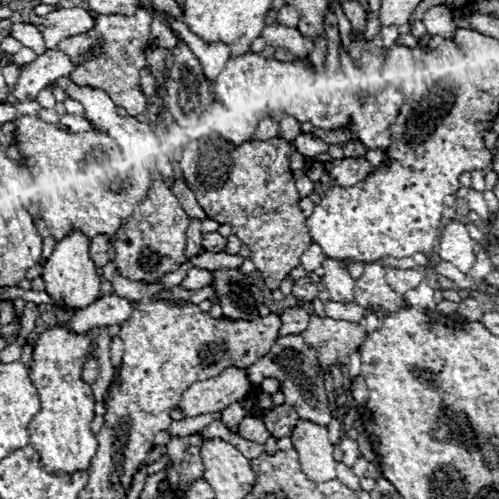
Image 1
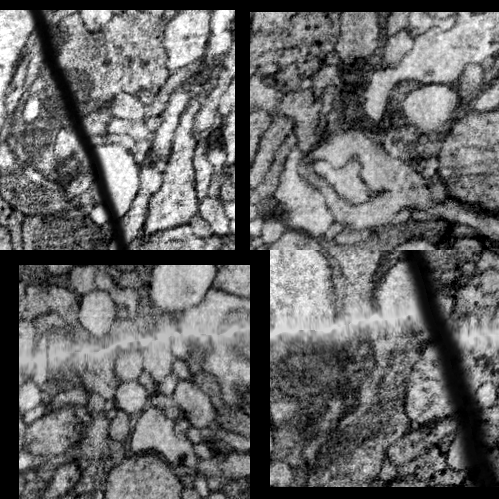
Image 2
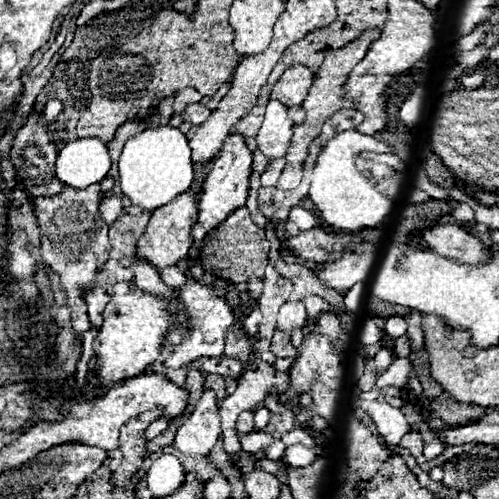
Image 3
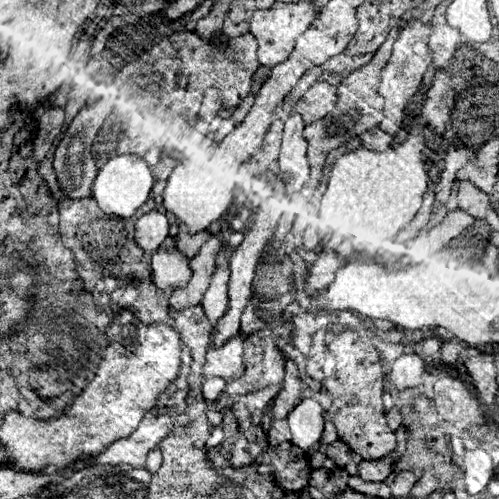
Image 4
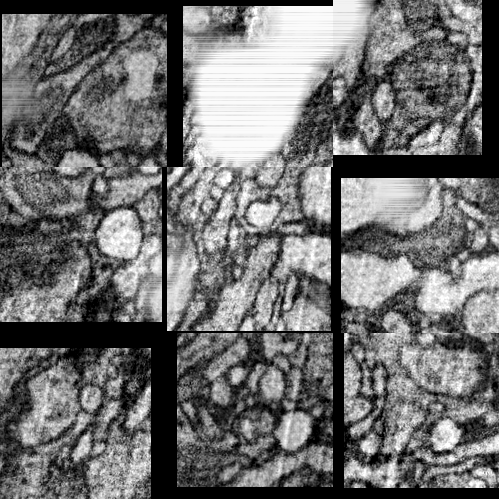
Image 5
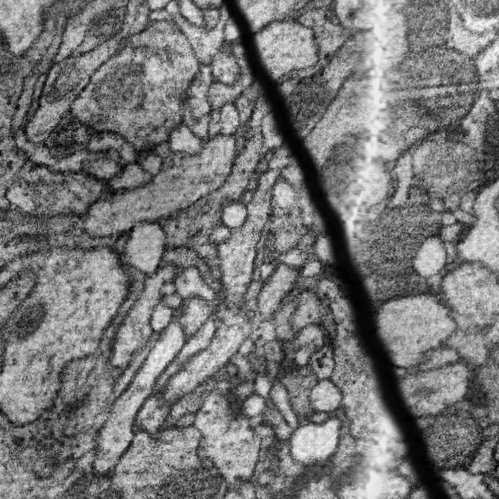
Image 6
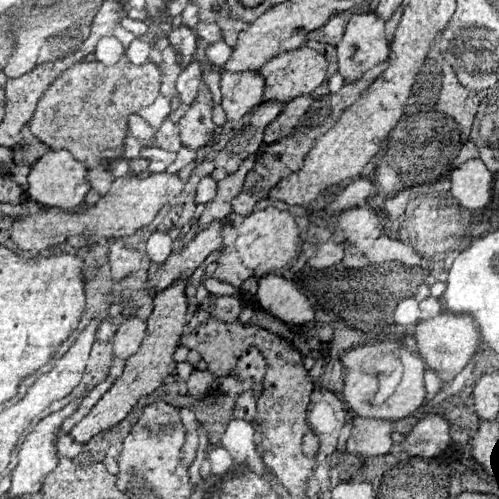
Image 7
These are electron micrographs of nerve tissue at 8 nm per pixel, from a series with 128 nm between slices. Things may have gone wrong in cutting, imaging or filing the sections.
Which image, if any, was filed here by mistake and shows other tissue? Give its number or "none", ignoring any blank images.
1

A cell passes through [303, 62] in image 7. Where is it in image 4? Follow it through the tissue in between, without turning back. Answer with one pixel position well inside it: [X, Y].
[331, 34]

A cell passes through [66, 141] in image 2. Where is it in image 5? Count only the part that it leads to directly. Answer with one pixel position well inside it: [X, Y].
[124, 106]

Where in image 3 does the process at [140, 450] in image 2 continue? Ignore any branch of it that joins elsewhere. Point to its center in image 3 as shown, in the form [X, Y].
[392, 423]

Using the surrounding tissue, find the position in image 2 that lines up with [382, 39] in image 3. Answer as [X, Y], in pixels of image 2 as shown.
[340, 48]

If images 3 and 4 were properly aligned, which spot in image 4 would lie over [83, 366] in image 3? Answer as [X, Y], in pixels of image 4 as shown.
[123, 390]

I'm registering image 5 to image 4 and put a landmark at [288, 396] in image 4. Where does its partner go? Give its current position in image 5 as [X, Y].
[251, 357]

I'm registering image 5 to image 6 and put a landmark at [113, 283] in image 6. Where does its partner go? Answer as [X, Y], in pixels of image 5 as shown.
[96, 268]

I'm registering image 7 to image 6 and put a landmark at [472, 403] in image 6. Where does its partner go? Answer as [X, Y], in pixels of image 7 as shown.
[433, 461]

